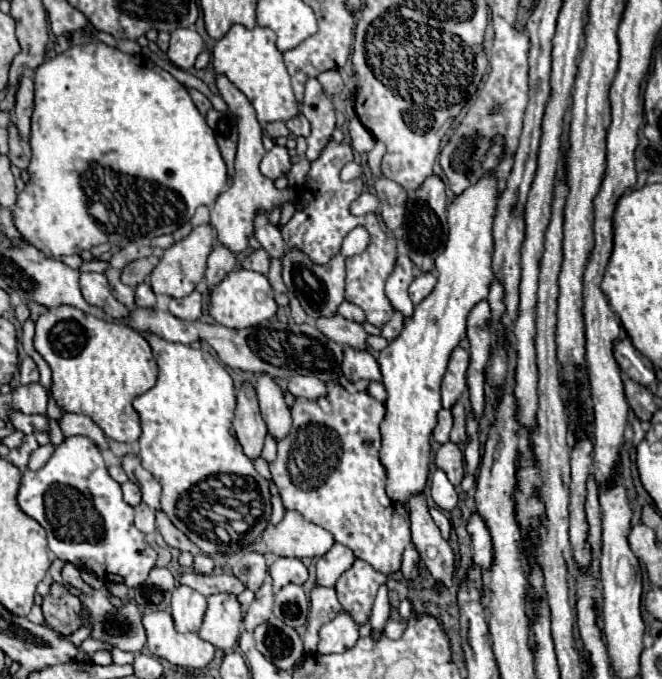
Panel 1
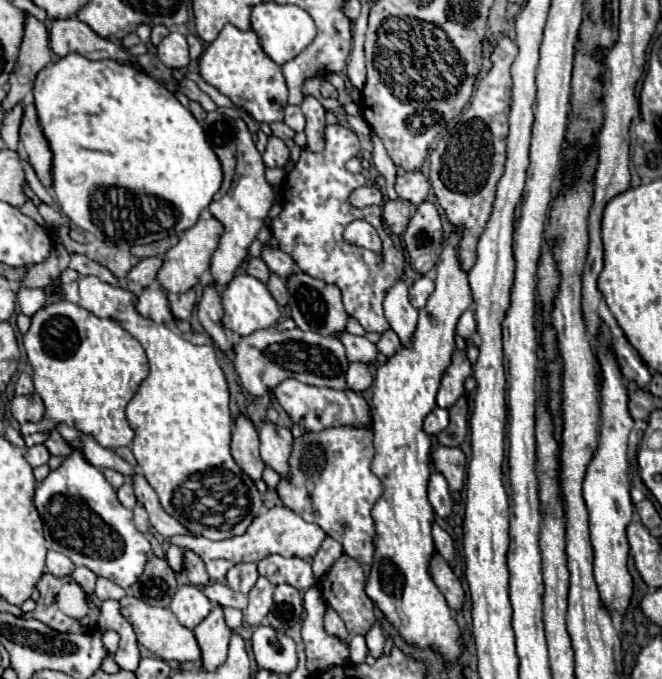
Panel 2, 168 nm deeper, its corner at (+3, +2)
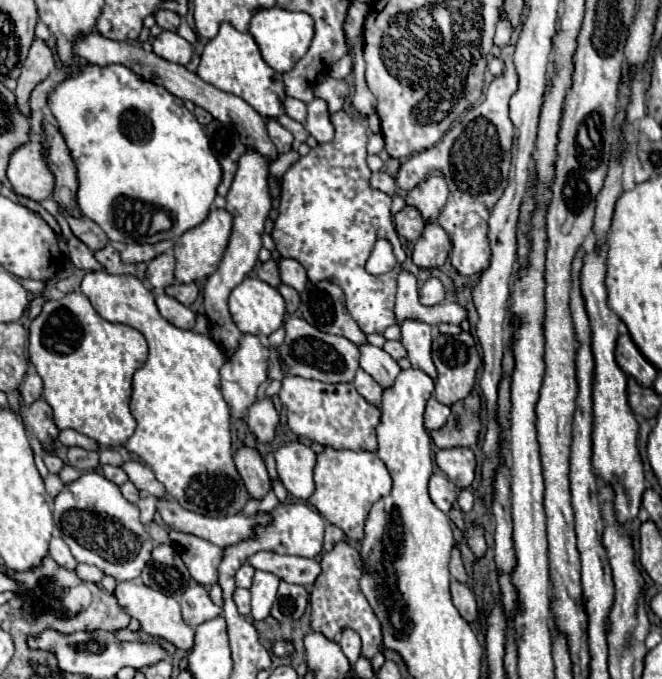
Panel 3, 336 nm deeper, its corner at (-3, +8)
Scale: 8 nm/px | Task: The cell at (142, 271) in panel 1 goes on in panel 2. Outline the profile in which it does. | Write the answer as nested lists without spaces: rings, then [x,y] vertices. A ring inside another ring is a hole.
[[[156,256],[140,260],[134,266],[134,270],[130,270],[130,274],[128,274],[128,280],[126,280],[128,290],[134,292],[134,294],[140,294],[146,286],[150,286],[154,282],[160,266],[162,266],[162,260],[156,258]]]

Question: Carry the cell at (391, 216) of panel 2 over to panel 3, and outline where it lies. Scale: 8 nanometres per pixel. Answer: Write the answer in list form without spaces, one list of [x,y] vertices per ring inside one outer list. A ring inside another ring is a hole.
[[[404,206],[398,214],[394,214],[394,226],[400,236],[404,236],[410,242],[416,242],[424,230],[424,218],[416,208]]]

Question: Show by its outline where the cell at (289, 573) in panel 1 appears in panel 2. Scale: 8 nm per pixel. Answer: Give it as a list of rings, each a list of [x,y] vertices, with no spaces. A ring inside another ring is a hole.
[[[278,554],[266,556],[258,562],[258,574],[266,576],[274,586],[290,584],[296,590],[308,590],[316,584],[310,562],[302,558],[284,558]]]

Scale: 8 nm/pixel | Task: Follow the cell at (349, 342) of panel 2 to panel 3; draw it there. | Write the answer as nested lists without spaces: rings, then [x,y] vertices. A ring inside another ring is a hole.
[[[360,344],[360,368],[366,370],[380,386],[392,386],[394,378],[400,372],[400,366],[384,348],[372,346],[372,344]]]

